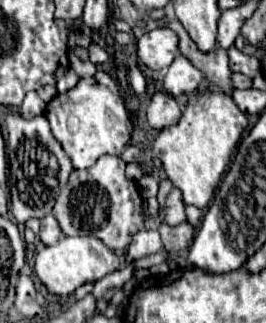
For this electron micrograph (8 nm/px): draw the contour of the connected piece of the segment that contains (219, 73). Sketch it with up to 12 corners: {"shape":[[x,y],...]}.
{"shape":[[177,19],[181,53],[221,91],[231,91],[227,51],[203,53]]}

